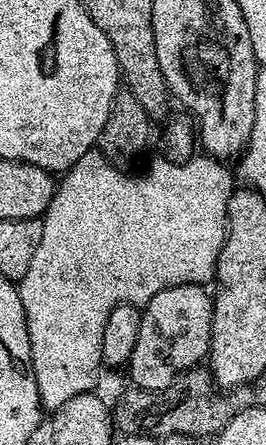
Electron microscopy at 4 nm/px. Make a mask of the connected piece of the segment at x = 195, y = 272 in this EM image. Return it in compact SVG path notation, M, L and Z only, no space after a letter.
M93 150L86 153L74 167L63 173L62 179L57 183L56 194L42 217L44 221L42 242L38 242L38 251L30 261L30 270L26 270L24 277L18 281L22 310L26 310L32 369L34 378L38 382L41 409L61 408L66 406L66 402L70 402L70 398L78 398L78 394L91 392L97 387L96 379L100 376L100 368L102 369L102 330L106 330L106 318L110 318L110 310L114 310L114 306L123 304L143 306L150 302L150 298L154 298L154 294L170 286L207 285L215 277L218 254L224 245L224 229L228 227L228 200L234 191L229 165L207 154L193 155L192 159L184 161L183 164L176 164L167 158L159 159L154 161L141 176L131 176L131 171L116 167L99 151Z

